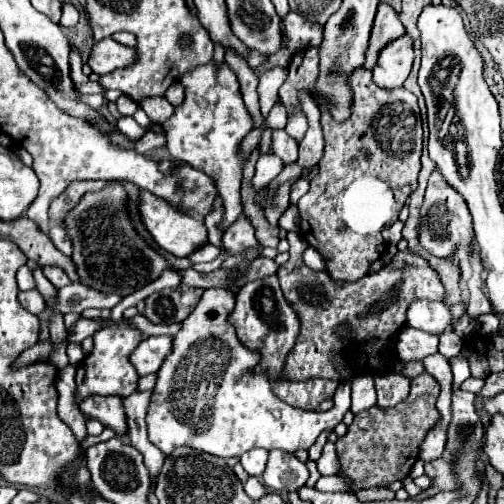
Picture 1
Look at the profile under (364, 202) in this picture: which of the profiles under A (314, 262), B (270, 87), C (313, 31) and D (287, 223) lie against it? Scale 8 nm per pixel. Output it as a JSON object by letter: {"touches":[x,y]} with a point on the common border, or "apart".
{"A":{"touches":[320,254]},"B":{"touches":[282,83]},"C":{"touches":[307,48]},"D":{"touches":[299,216]}}

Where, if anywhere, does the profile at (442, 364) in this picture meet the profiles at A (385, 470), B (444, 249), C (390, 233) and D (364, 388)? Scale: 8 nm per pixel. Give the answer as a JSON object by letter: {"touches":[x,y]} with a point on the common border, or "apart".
{"A":{"touches":[434,378]},"B":"apart","C":"apart","D":"apart"}

